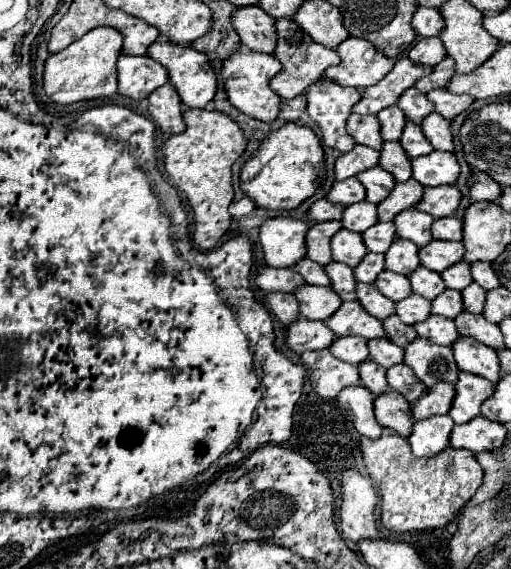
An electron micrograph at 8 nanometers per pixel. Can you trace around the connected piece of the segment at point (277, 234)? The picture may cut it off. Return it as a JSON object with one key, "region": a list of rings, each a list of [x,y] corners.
{"region":[[[269,217],[259,229],[265,263],[271,267],[291,267],[305,257],[305,233],[309,225],[293,217]]]}

